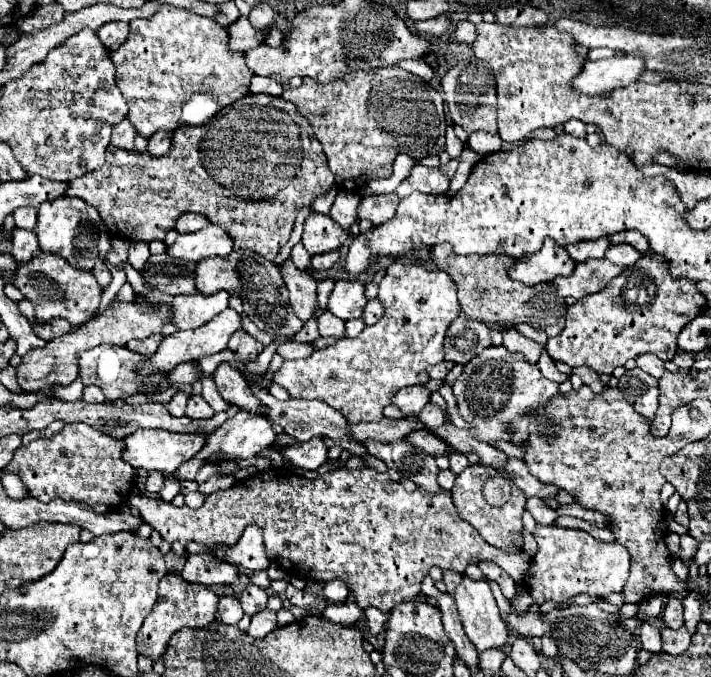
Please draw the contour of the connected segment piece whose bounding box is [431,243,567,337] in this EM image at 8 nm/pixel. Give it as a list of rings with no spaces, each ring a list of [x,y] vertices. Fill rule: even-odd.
[[[439,243],[431,249],[433,261],[441,271],[449,273],[459,287],[461,309],[467,317],[497,325],[497,323],[529,323],[535,329],[545,331],[549,337],[555,337],[563,331],[565,321],[565,301],[557,303],[557,293],[551,287],[527,287],[523,283],[511,281],[507,271],[515,259],[507,255],[471,254],[457,255],[450,243]]]

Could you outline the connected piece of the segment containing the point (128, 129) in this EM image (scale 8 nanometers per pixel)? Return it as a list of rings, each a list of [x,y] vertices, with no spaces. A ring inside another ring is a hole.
[[[123,119],[119,125],[115,125],[115,129],[113,129],[113,135],[111,135],[111,145],[113,147],[121,147],[121,149],[133,149],[133,139],[135,139],[135,129],[133,129],[133,125],[127,121],[127,119]]]

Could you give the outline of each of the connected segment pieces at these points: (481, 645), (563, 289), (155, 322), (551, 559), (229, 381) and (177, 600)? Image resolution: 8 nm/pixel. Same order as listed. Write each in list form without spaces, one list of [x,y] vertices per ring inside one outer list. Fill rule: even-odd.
[[[463,577],[463,581],[457,585],[453,597],[455,597],[457,609],[459,609],[459,619],[463,623],[463,629],[467,633],[469,641],[475,645],[475,649],[479,653],[485,651],[485,649],[491,649],[491,647],[503,647],[507,643],[509,629],[501,621],[501,613],[499,613],[497,601],[495,601],[493,591],[491,591],[487,581],[483,581],[483,579],[481,581],[473,581],[469,577]]]
[[[595,259],[577,263],[569,277],[557,277],[553,281],[559,297],[581,299],[589,293],[599,293],[607,287],[607,283],[619,275],[619,267],[607,259]]]
[[[113,301],[103,315],[93,317],[91,321],[73,329],[71,333],[49,341],[47,347],[33,349],[29,355],[25,355],[21,365],[17,367],[17,381],[23,387],[23,391],[45,389],[47,385],[69,385],[79,375],[77,355],[81,351],[93,349],[93,347],[103,345],[103,343],[127,345],[131,339],[145,339],[153,333],[161,333],[163,325],[169,325],[169,323],[171,323],[171,305]]]
[[[537,525],[533,533],[539,551],[531,559],[531,567],[525,575],[525,585],[535,603],[547,601],[569,601],[581,593],[593,597],[607,597],[609,593],[621,593],[623,583],[629,577],[629,553],[619,543],[605,543],[593,539],[581,529],[559,529],[555,525]],[[591,537],[591,551],[585,547],[585,539]],[[591,553],[591,557],[587,557]]]
[[[221,363],[217,367],[217,371],[213,373],[213,377],[215,377],[215,383],[217,383],[219,395],[229,405],[235,405],[237,409],[267,417],[267,407],[261,405],[261,401],[253,395],[251,385],[247,383],[247,379],[243,377],[243,373],[239,369],[235,369],[229,363]]]
[[[167,573],[163,577],[163,581],[159,581],[157,603],[155,603],[153,611],[147,615],[143,629],[139,629],[139,637],[137,637],[139,655],[145,655],[145,657],[151,657],[153,661],[159,661],[175,631],[179,631],[183,627],[203,629],[209,623],[213,623],[217,619],[217,603],[219,603],[219,595],[213,593],[211,589],[207,589],[203,585],[191,585],[191,583],[183,581],[179,575]]]

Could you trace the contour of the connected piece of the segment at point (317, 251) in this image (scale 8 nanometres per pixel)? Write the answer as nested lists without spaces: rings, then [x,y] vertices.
[[[311,213],[305,219],[305,231],[301,243],[305,245],[309,255],[321,255],[341,249],[347,239],[349,239],[349,231],[341,229],[329,215]]]

